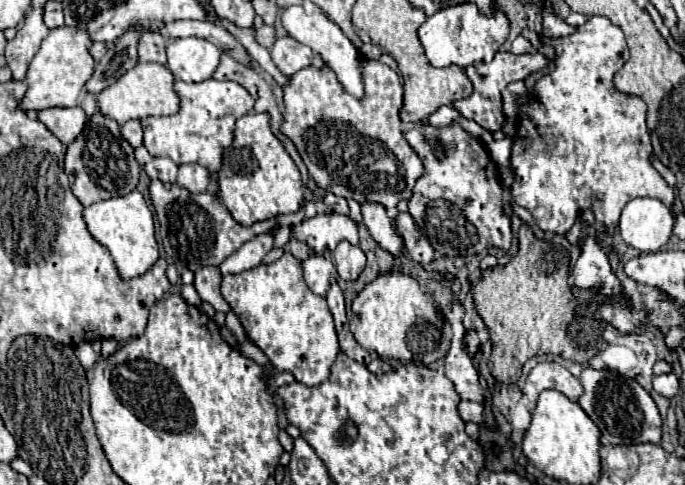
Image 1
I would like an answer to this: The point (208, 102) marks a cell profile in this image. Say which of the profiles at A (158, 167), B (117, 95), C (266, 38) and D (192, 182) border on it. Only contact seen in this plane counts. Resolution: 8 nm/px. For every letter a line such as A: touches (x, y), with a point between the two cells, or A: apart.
A: touches (167, 157)
B: touches (169, 114)
C: apart
D: touches (201, 165)

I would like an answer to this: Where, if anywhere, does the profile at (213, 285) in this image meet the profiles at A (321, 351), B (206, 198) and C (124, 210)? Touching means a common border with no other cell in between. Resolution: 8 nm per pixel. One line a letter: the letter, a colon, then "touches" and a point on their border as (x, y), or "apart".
A: touches (222, 295)
B: touches (206, 266)
C: apart

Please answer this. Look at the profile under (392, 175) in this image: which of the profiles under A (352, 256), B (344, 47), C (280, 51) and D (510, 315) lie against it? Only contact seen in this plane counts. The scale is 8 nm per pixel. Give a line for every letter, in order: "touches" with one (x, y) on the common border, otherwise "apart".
A: apart
B: touches (343, 86)
C: touches (299, 70)
D: apart

